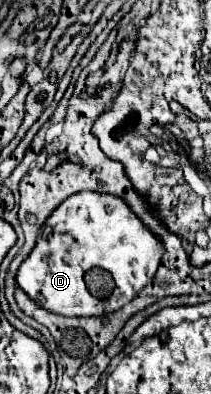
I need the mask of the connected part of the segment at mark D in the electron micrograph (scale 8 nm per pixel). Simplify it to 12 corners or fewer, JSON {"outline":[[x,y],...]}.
{"outline":[[117,195],[49,215],[17,285],[57,315],[121,309],[163,243]]}

